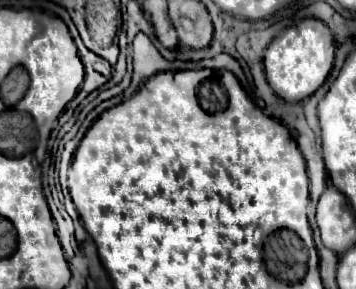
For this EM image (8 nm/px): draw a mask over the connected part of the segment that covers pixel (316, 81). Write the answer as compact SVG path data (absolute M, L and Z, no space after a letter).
M304 18L298 24L282 30L264 54L264 72L272 90L286 102L300 102L312 96L326 80L334 64L334 36L318 18Z

